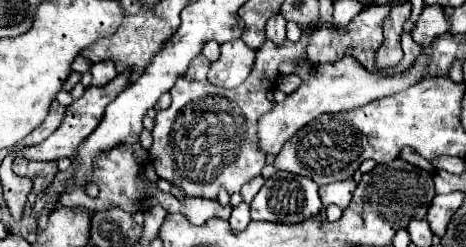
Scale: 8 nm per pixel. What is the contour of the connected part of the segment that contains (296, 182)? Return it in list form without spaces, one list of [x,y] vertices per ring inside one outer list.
[[[276,172],[276,176],[268,178],[262,190],[254,196],[250,204],[250,218],[252,220],[266,220],[266,222],[282,222],[282,224],[296,224],[302,220],[312,218],[314,214],[322,212],[324,206],[318,196],[318,184],[308,180],[306,176],[290,174],[290,172]]]

